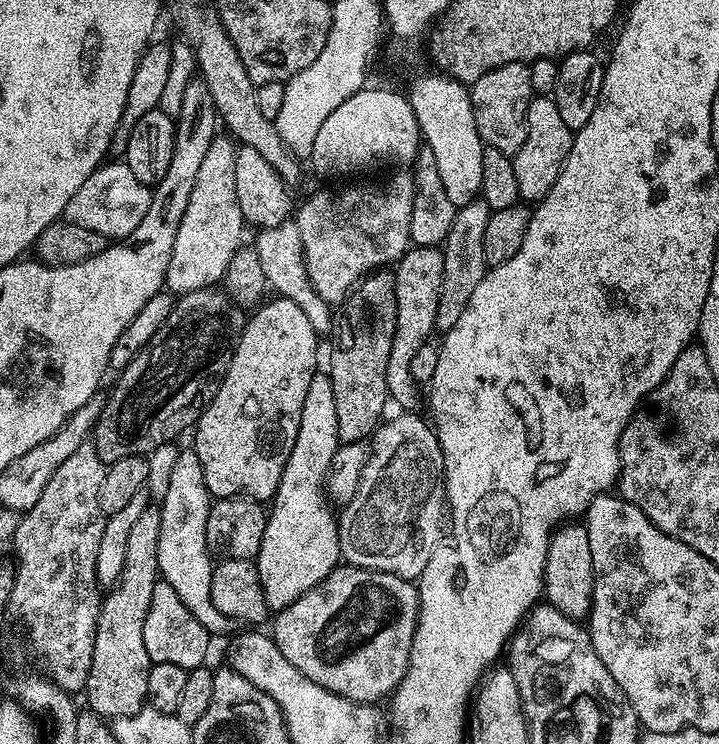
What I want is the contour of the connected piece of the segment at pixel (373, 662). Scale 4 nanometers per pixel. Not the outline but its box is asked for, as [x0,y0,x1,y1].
[270,566,420,704]

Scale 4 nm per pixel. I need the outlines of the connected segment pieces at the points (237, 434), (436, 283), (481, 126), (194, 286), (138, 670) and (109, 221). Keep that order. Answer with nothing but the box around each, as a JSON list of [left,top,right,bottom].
[[194,298,318,501],[386,247,444,414],[468,64,534,156],[164,134,244,297],[83,506,161,722],[63,163,152,242]]

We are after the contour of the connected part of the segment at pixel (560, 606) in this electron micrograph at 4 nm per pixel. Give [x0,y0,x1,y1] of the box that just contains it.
[543,522,594,621]

